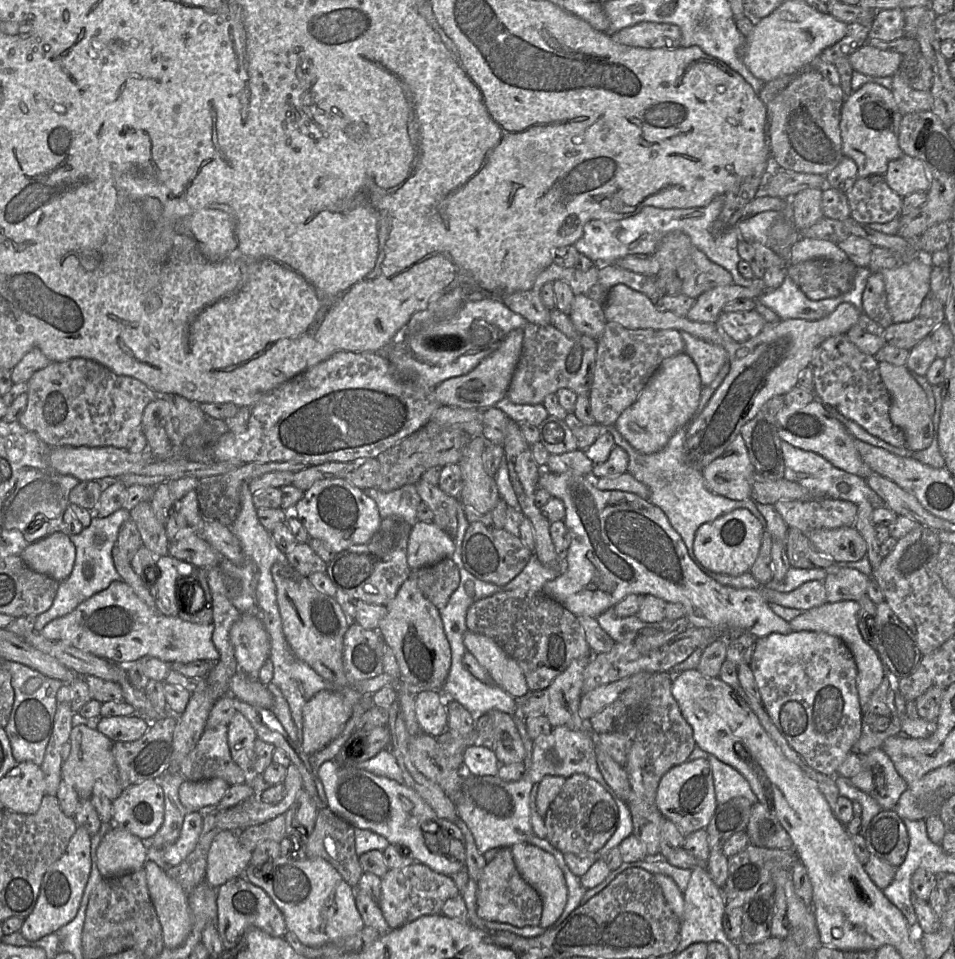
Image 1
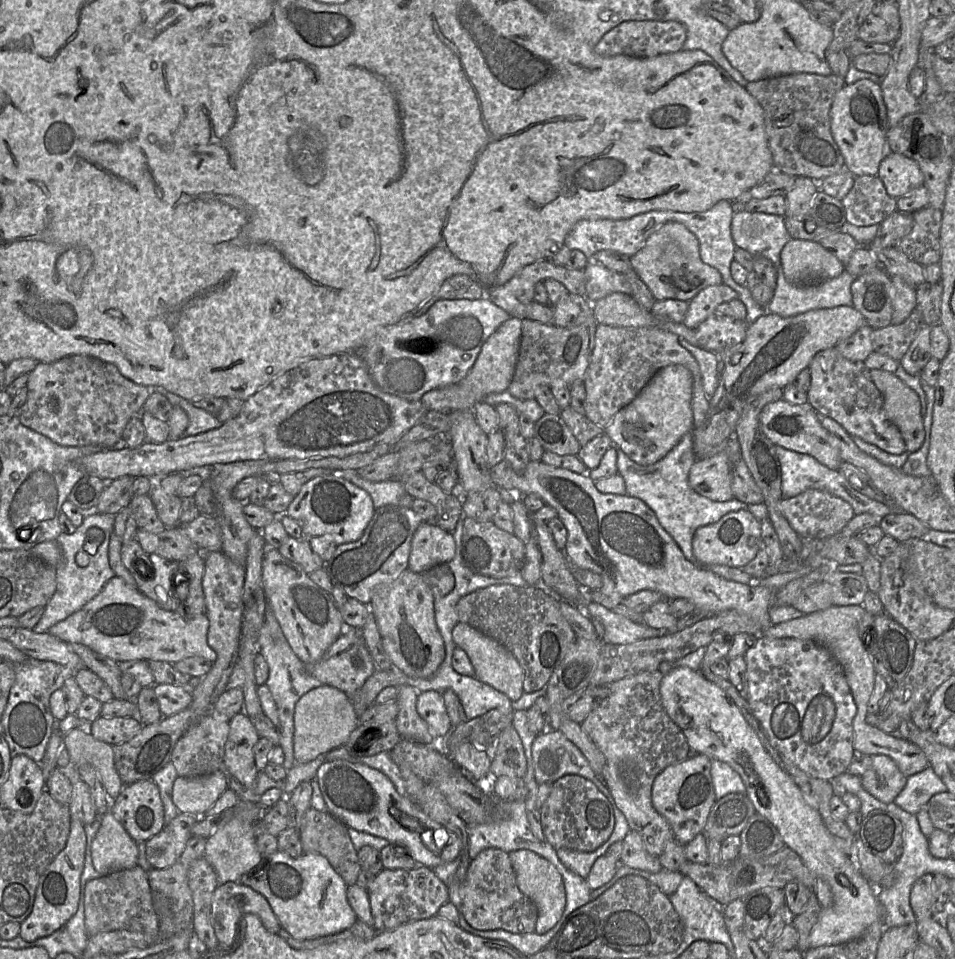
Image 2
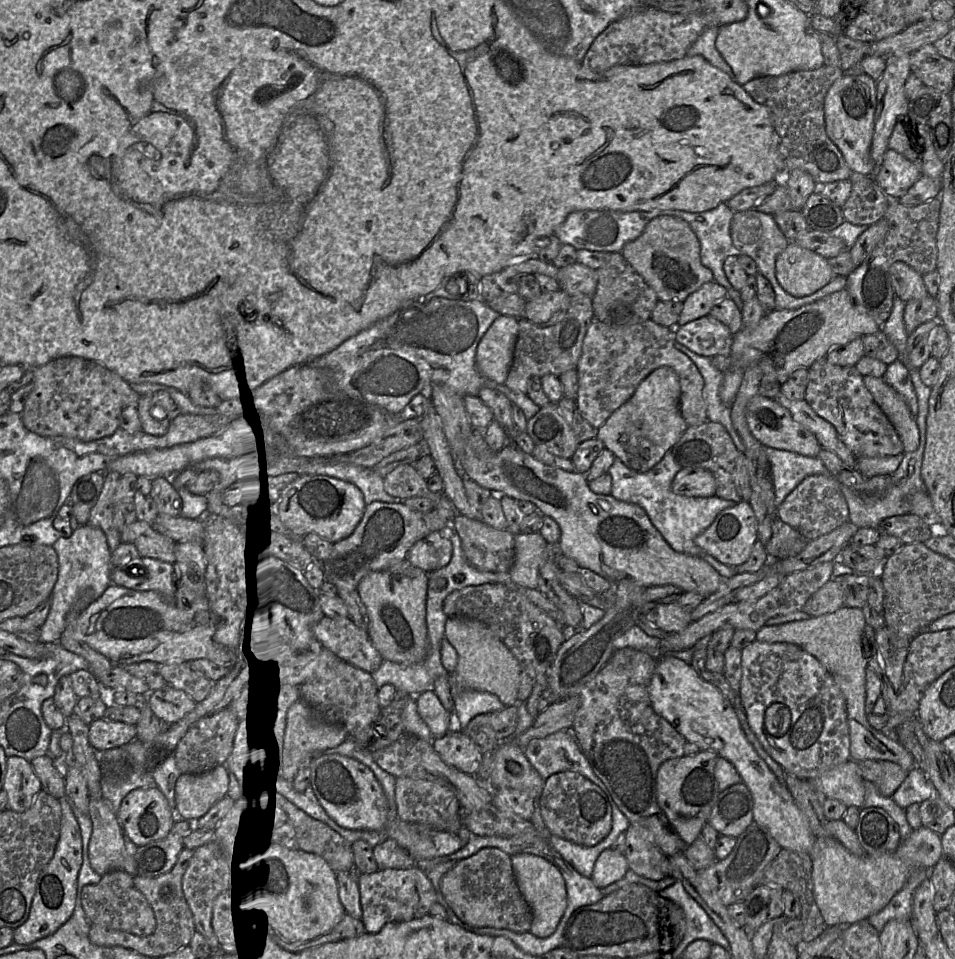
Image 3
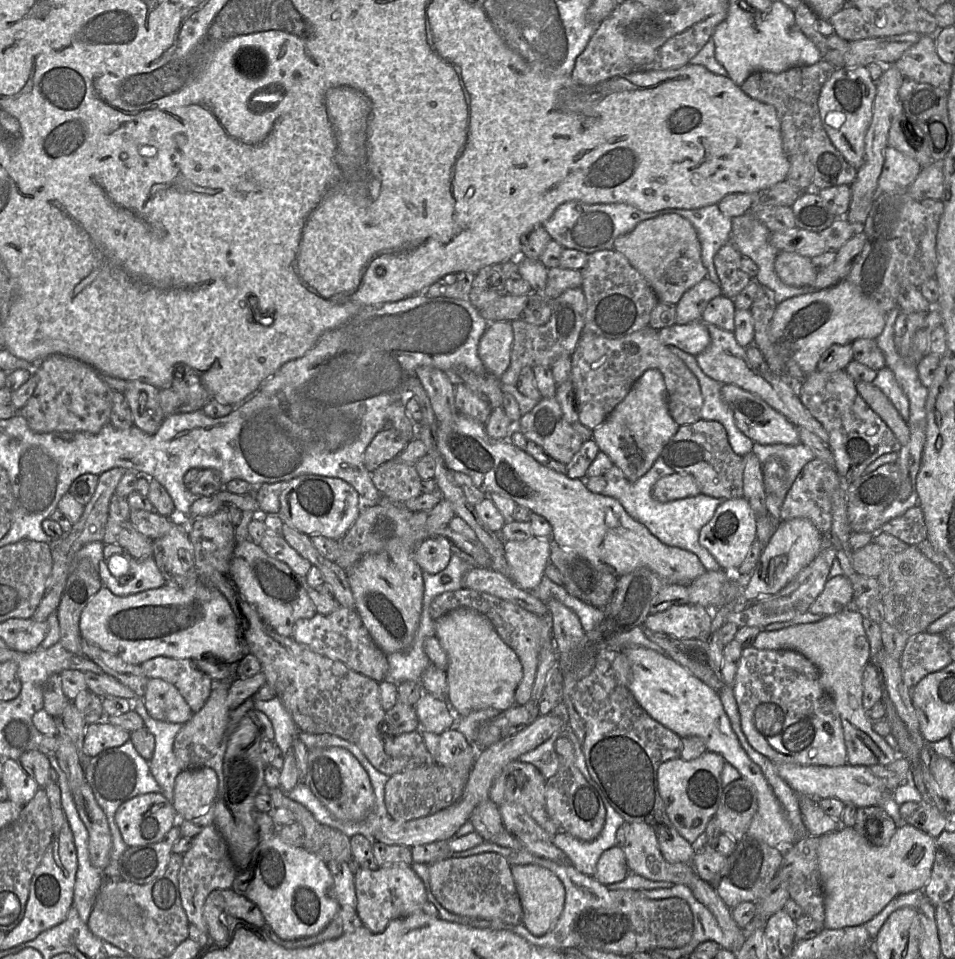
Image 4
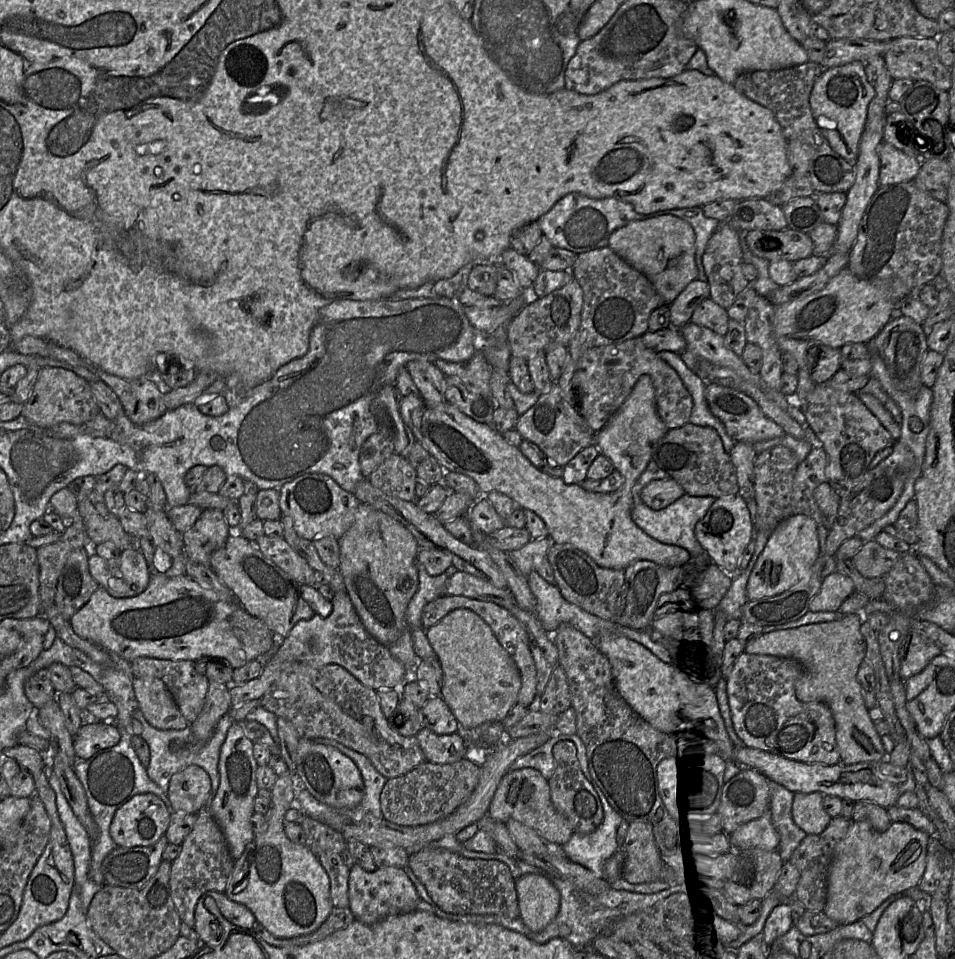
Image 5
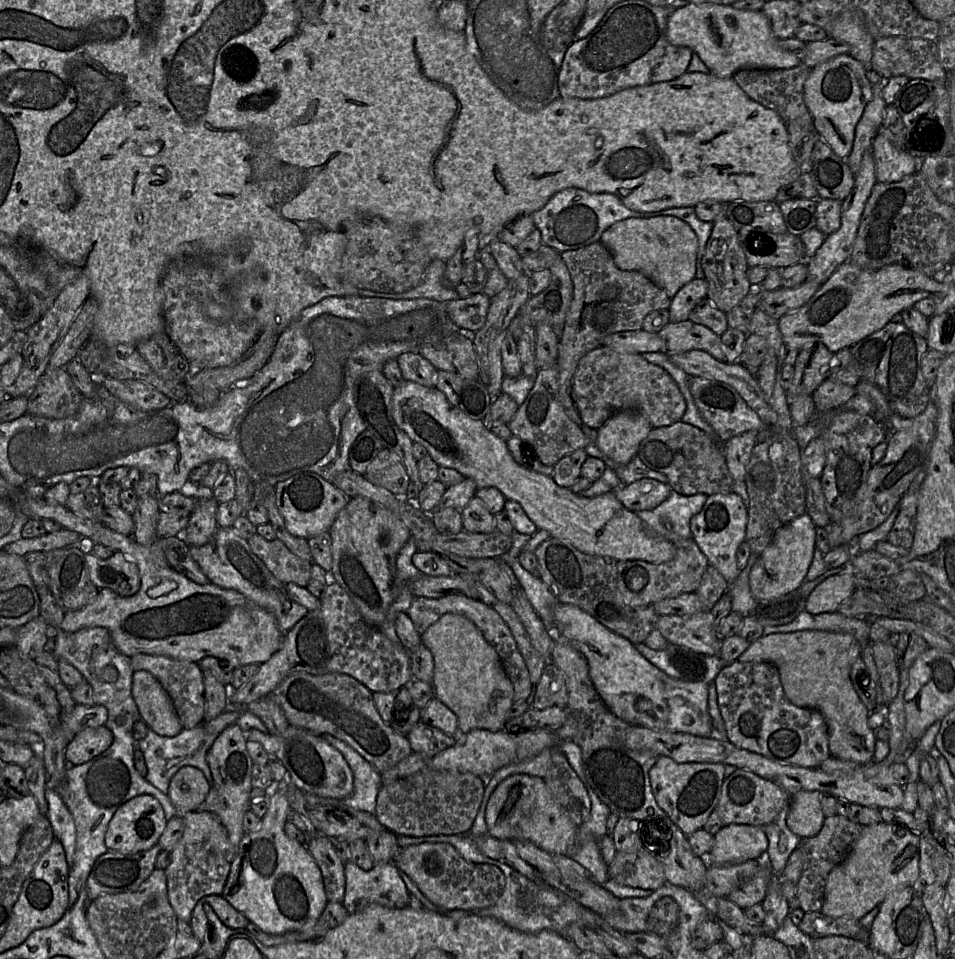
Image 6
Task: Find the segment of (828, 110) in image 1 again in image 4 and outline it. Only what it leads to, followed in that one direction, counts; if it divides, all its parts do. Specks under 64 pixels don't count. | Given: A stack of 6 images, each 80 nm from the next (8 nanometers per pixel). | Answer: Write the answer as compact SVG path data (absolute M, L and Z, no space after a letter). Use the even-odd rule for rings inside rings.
M821 59L813 65L797 66L780 73L755 72L740 85L749 97L775 108L784 152L788 157L804 155L809 159L813 168L812 188L817 191L839 185L850 186L857 174L857 169L844 159L825 132L817 104L821 88L837 69Z

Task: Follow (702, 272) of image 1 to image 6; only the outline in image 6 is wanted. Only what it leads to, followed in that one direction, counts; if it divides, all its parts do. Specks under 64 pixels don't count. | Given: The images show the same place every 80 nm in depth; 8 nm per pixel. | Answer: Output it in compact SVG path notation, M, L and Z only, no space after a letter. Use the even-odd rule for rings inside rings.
M674 216L627 218L615 222L602 233L600 241L613 256L618 268L643 273L671 299L695 278L698 246L696 234L685 221Z

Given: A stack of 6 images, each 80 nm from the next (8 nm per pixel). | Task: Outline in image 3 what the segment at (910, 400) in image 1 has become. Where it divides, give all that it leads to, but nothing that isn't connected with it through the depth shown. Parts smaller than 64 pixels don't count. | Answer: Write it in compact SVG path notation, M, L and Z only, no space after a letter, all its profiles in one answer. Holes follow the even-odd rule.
M864 376L864 384L897 431L904 446L903 453L915 451L920 442L919 428L915 417L902 396L886 383L882 377Z

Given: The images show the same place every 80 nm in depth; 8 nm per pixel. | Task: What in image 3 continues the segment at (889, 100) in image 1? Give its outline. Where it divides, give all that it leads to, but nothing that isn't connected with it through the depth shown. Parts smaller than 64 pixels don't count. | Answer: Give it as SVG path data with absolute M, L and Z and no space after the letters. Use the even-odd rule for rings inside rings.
M844 73L829 88L824 100L825 129L838 147L853 175L873 176L876 166L870 155L877 104L876 82L866 73Z

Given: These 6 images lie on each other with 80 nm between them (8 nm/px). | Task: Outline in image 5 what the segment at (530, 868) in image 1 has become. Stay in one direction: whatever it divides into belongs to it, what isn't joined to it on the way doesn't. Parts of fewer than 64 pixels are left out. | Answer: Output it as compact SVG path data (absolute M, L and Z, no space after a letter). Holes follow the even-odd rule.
M527 873L515 880L515 888L523 923L534 932L545 929L559 912L557 887L546 875Z

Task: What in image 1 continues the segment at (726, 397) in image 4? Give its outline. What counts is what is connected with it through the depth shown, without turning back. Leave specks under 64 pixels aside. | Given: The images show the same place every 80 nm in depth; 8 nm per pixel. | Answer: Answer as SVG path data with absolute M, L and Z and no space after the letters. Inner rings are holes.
M818 399L805 405L785 405L776 416L778 433L782 441L804 451L817 453L833 466L866 479L874 472L861 459L855 446L856 438L826 410Z

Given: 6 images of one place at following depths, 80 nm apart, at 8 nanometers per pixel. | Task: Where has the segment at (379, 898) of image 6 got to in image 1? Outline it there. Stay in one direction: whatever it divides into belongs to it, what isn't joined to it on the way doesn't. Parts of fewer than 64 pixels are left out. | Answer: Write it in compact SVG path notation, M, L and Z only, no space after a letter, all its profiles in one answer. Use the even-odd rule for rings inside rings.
M417 861L401 868L389 869L381 878L381 891L378 905L391 930L421 916L441 913L448 899L460 895L460 890L450 876L435 872Z

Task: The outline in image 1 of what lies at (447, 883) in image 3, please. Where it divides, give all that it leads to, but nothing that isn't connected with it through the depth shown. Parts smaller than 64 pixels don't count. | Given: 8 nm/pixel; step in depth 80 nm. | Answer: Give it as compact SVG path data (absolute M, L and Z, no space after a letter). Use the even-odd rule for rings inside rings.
M501 848L477 880L477 915L483 920L507 923L518 928L540 926L543 903L538 892L519 874L511 848Z

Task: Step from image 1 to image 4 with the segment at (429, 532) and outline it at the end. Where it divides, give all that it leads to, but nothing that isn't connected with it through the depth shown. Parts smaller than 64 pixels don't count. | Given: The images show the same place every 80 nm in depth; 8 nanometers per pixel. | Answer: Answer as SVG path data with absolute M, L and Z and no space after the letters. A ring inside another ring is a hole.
M434 536L422 541L414 552L414 559L429 574L443 571L452 556L452 543L445 536Z

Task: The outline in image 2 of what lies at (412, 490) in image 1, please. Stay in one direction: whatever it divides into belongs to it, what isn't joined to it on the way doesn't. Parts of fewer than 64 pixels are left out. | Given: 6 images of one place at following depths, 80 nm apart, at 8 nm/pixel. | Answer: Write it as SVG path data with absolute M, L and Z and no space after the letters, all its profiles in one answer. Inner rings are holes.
M333 470L332 474L340 475L346 480L366 491L377 509L385 505L399 505L412 508L414 497L406 492L400 480L384 480L372 482L362 478L357 470Z

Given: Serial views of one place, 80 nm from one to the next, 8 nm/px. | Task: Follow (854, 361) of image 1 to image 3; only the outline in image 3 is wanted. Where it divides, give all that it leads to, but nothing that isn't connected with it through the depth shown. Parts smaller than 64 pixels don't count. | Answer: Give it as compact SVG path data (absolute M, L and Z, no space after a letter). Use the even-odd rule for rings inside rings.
M825 357L815 361L809 367L809 378L805 391L805 401L818 416L831 423L844 444L856 458L893 456L903 453L903 443L888 417L875 402L864 384L864 376L855 366L842 367L829 363Z

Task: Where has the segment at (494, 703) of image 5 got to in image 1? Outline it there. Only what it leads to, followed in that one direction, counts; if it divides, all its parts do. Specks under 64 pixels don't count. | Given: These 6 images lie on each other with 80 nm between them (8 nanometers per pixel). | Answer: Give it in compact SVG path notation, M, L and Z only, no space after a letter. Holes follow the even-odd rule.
M468 630L463 643L466 650L487 670L494 684L513 698L520 698L530 691L519 664L493 639Z

